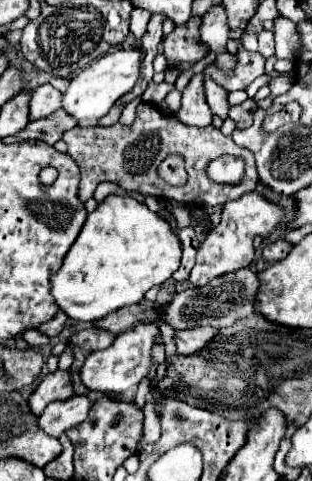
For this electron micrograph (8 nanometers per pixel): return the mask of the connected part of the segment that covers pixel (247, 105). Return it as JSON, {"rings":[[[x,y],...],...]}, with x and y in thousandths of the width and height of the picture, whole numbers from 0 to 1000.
{"rings":[[[788,206],[782,214],[769,214],[769,218],[737,227],[737,247],[756,256],[763,268],[782,268],[782,264],[795,264],[808,256],[808,239],[814,239],[821,222],[827,222],[821,210]]]}

